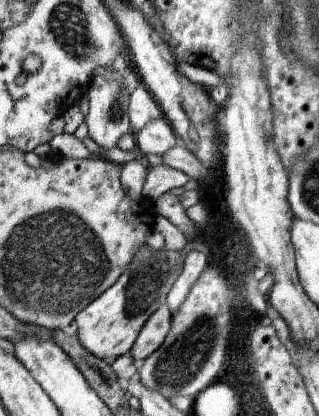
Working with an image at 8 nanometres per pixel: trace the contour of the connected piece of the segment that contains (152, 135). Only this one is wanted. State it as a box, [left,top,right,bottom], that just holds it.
[133,115,179,156]

